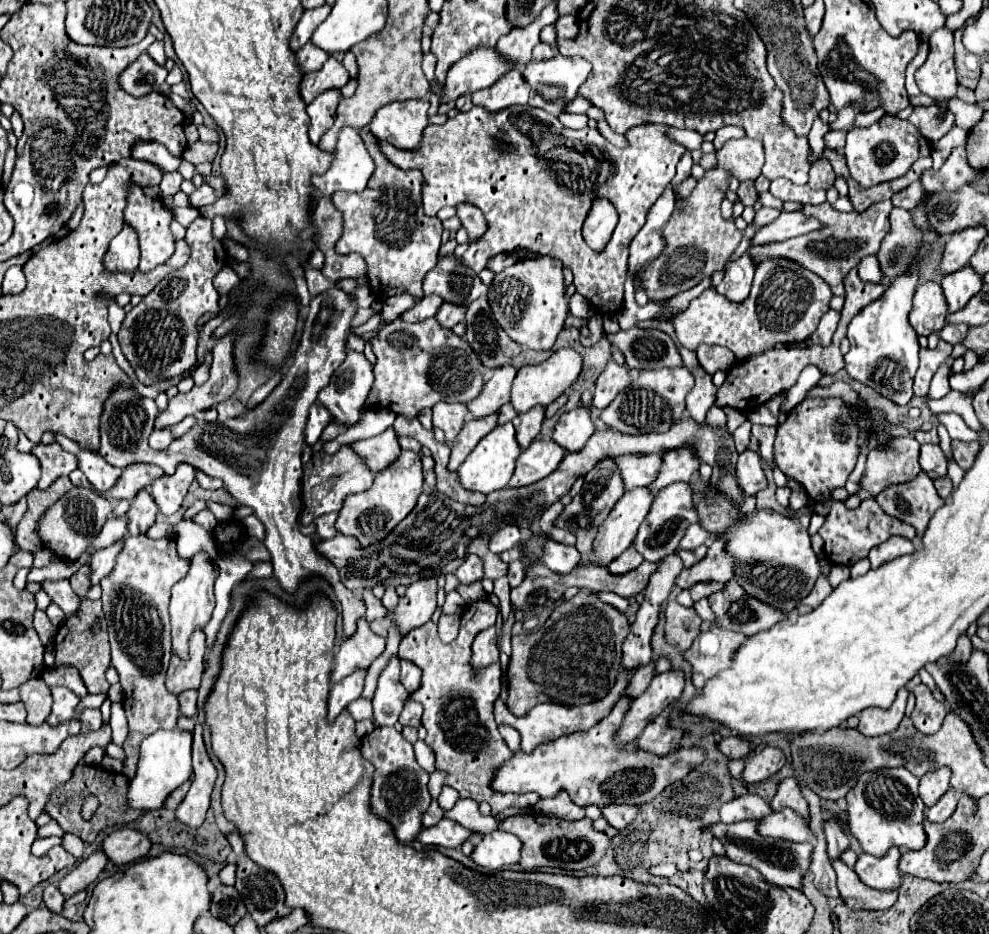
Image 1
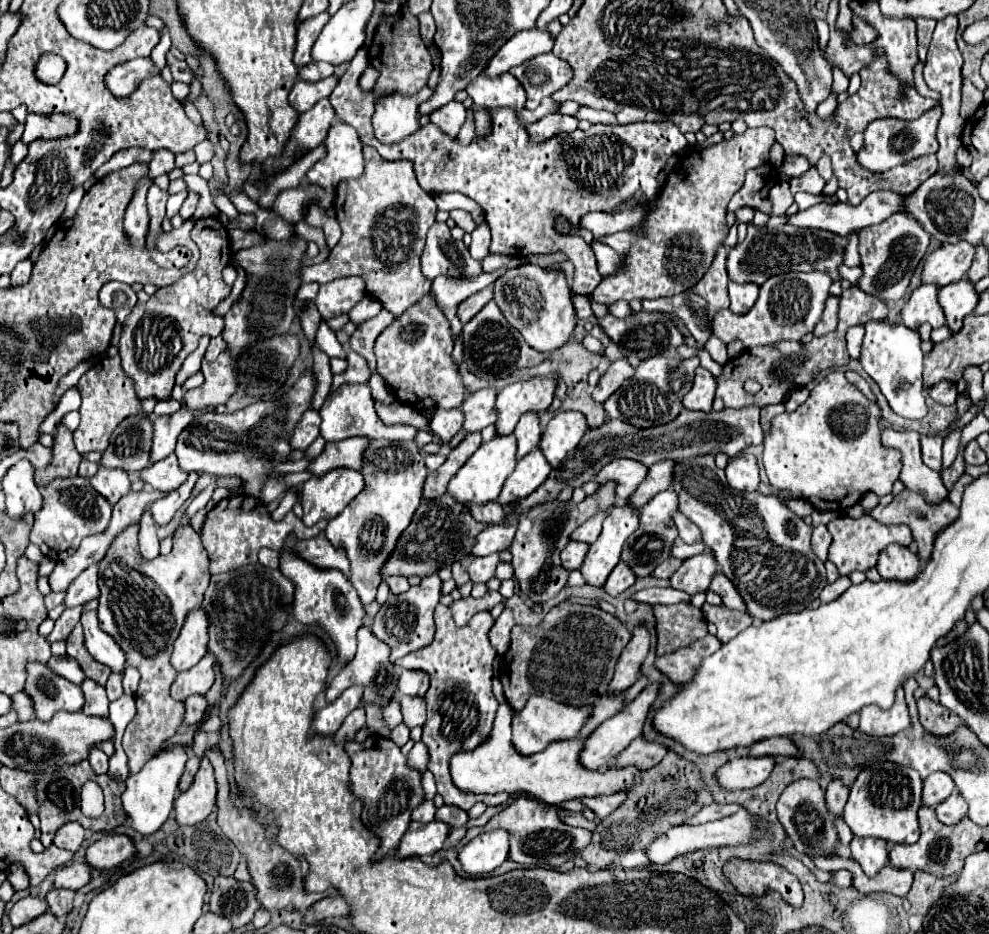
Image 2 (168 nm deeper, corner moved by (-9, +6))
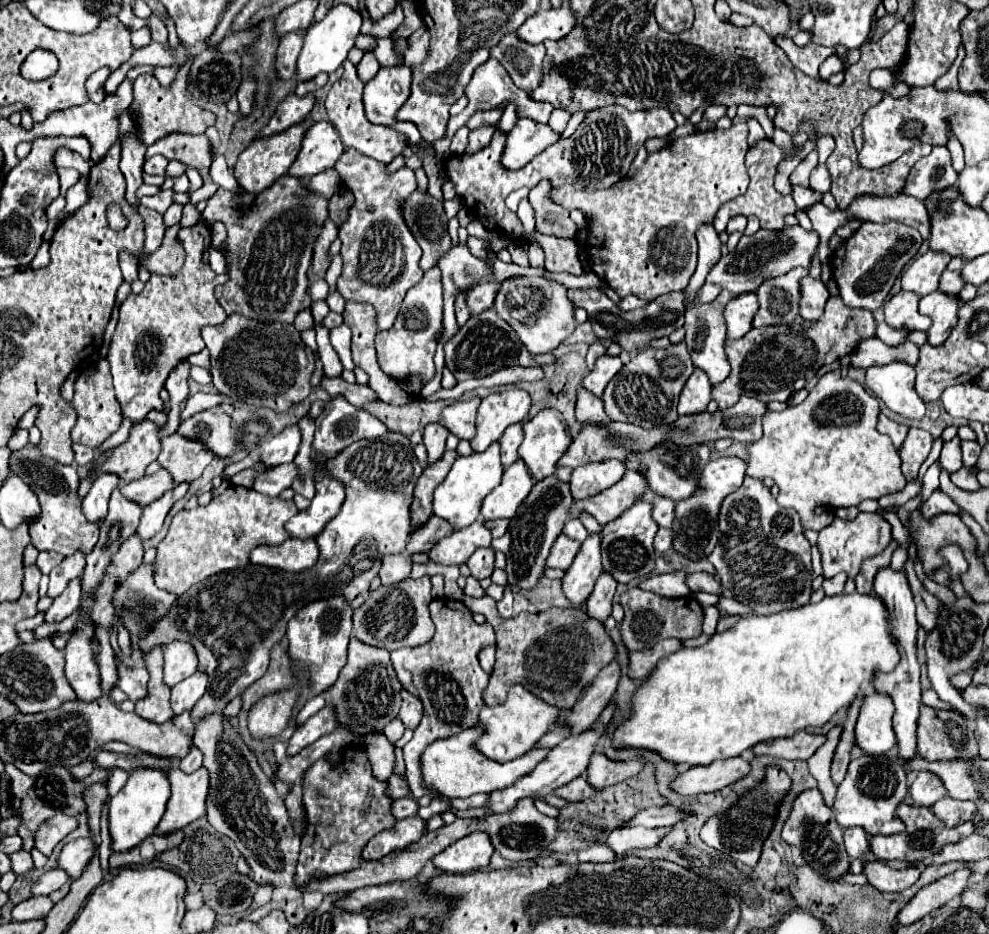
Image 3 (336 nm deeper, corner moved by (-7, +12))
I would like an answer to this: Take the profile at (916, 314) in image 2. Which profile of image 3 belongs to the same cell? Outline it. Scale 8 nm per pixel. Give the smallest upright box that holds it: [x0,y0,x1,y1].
[884,292,932,332]

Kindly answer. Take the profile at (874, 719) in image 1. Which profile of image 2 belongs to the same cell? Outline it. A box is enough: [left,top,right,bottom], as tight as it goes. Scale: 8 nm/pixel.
[860,688,910,736]

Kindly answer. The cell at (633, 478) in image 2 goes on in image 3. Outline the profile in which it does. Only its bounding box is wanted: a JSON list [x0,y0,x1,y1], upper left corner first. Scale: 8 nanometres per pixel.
[570,460,626,500]

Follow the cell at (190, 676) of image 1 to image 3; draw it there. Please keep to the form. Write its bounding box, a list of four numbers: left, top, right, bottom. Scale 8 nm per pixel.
[172,672,208,714]

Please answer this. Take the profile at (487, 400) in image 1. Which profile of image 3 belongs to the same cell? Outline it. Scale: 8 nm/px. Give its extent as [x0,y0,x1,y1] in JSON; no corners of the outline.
[440,398,480,440]

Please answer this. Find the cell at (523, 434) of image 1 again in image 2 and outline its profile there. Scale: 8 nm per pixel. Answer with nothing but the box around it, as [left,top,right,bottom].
[514,412,542,460]

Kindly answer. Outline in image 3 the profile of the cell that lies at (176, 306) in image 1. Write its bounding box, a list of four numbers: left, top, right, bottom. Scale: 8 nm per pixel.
[106,224,226,424]

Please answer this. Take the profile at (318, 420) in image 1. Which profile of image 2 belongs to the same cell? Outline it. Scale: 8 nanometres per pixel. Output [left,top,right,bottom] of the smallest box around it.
[290,408,322,450]

